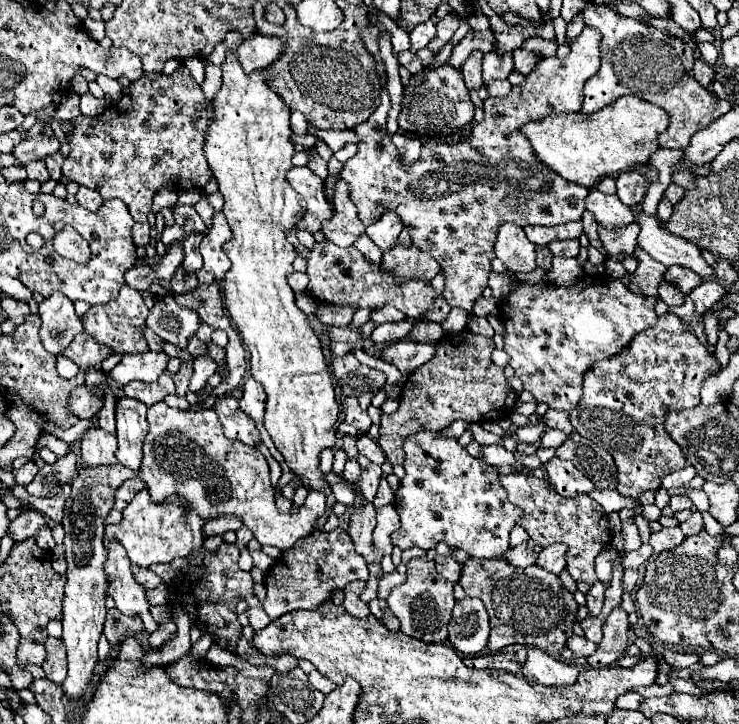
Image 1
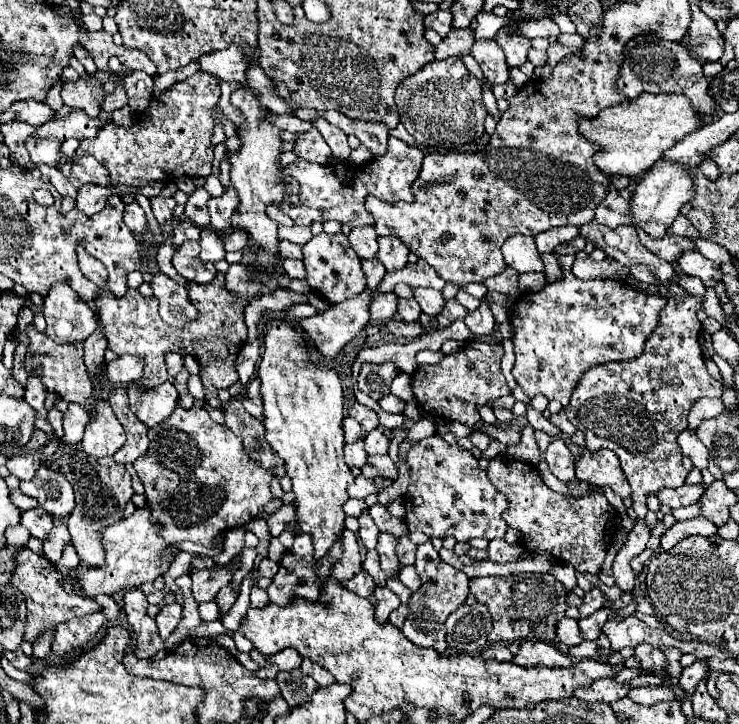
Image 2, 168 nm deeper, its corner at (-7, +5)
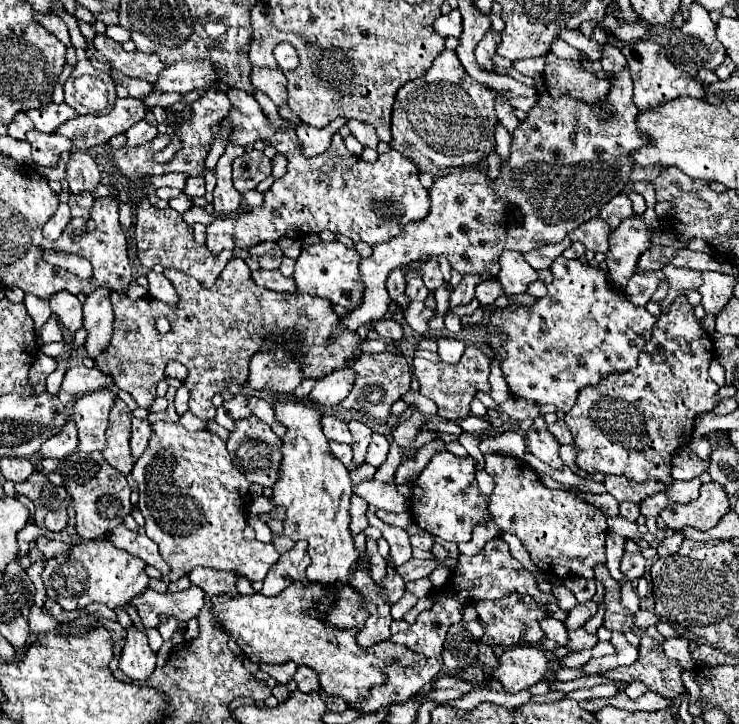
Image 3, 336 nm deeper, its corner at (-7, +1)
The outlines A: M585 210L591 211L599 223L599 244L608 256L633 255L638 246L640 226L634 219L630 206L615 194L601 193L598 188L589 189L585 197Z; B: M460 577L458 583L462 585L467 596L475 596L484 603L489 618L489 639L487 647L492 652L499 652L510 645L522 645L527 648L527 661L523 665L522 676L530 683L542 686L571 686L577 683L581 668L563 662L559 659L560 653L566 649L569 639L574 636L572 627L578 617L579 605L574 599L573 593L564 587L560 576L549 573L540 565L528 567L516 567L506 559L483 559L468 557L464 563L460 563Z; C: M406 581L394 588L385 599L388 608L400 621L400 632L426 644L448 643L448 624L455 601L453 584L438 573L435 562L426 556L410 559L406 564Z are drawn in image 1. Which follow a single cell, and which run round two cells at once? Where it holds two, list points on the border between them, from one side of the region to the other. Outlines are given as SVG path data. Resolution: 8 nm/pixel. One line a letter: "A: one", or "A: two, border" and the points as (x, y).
A: two, border (635, 221), (614, 228), (599, 226)
B: two, border (526, 647), (528, 645), (537, 647), (558, 658)
C: one

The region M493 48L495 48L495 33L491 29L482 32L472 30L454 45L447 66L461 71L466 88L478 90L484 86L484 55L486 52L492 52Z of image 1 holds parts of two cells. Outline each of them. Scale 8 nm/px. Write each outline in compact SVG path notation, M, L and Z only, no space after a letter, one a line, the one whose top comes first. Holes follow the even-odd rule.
M491 29L482 32L472 30L464 39L454 45L447 66L456 71L461 71L462 64L466 62L469 55L473 54L473 51L483 51L485 54L492 52L493 48L495 48L495 33Z
M473 51L466 62L462 64L461 73L463 83L469 90L478 90L484 86L483 82L483 51Z

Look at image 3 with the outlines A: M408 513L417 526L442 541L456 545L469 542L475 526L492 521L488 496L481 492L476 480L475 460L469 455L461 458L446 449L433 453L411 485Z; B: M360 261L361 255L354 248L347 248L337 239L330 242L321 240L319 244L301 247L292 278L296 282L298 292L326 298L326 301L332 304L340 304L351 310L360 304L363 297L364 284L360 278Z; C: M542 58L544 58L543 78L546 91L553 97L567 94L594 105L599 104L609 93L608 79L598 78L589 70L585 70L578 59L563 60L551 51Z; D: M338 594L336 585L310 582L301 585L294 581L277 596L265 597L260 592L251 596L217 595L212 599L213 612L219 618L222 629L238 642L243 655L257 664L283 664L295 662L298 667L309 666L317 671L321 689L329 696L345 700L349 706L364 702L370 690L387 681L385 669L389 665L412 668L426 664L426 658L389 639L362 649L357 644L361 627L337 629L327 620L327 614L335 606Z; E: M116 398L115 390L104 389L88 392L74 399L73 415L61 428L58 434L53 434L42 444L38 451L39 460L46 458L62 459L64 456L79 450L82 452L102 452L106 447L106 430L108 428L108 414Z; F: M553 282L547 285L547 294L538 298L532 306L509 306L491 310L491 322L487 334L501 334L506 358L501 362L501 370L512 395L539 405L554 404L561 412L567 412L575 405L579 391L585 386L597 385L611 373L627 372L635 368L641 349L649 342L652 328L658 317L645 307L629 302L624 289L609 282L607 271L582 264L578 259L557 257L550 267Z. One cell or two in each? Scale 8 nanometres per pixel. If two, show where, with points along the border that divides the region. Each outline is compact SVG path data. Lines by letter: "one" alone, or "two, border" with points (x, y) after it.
A: one
B: one
C: one
D: one
E: two, border (72, 418), (77, 431), (78, 449)
F: one

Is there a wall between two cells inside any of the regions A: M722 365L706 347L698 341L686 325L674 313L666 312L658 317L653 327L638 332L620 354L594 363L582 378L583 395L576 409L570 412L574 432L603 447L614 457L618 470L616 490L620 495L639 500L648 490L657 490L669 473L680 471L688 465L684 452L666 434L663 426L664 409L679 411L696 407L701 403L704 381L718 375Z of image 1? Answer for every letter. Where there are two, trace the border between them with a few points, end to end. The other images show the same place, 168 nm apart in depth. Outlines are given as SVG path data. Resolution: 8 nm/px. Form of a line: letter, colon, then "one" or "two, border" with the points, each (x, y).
A: one

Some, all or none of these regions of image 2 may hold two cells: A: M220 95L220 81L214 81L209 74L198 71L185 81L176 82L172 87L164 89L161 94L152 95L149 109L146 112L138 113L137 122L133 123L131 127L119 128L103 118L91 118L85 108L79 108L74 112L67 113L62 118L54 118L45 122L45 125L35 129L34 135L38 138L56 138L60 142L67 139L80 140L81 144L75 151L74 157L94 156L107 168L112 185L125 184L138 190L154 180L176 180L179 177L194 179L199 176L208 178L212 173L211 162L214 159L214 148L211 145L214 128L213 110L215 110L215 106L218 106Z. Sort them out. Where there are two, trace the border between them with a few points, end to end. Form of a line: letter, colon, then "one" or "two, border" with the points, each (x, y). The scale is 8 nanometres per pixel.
A: two, border (108, 124), (94, 137), (81, 141)

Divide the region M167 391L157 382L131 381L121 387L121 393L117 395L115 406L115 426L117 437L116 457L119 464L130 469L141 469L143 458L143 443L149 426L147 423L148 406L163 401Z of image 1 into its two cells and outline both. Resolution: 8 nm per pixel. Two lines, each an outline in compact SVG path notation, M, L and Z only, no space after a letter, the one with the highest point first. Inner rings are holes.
M131 381L121 387L121 393L128 397L138 399L147 406L163 401L167 391L157 382Z
M117 395L115 406L115 426L117 437L116 457L119 464L130 469L141 469L143 443L149 426L148 406L138 399Z

